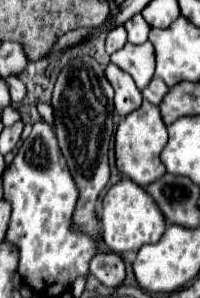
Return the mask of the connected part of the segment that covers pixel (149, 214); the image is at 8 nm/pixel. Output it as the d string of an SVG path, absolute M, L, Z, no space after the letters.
M121 179L115 183L103 197L103 211L101 211L101 225L103 225L103 241L109 249L117 253L137 253L145 243L157 243L161 239L167 223L161 211L157 211L157 203L145 195L145 189L133 183L131 179Z

